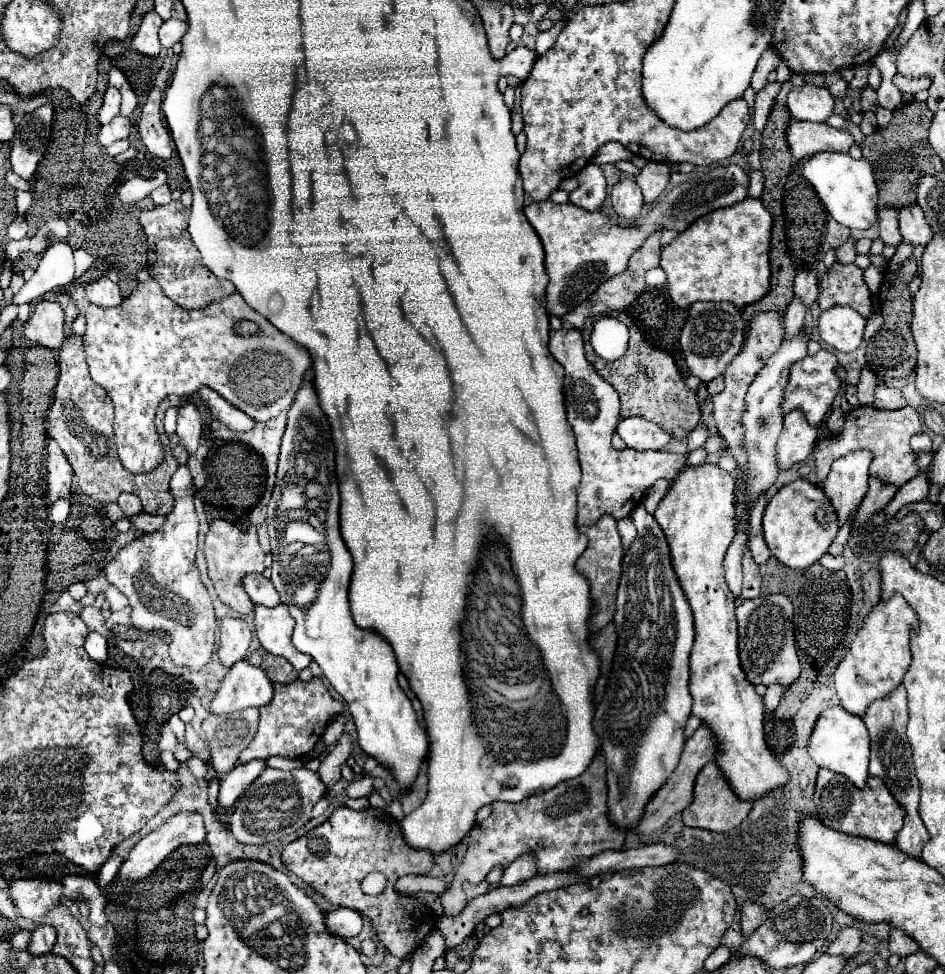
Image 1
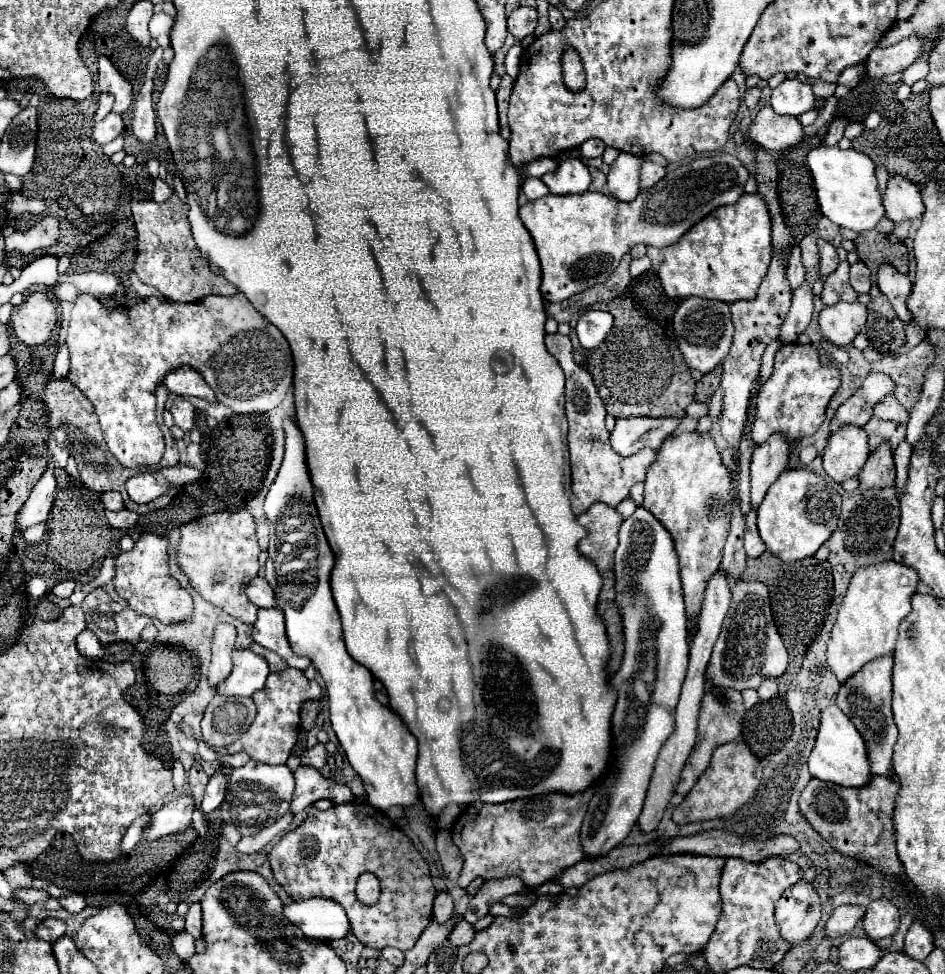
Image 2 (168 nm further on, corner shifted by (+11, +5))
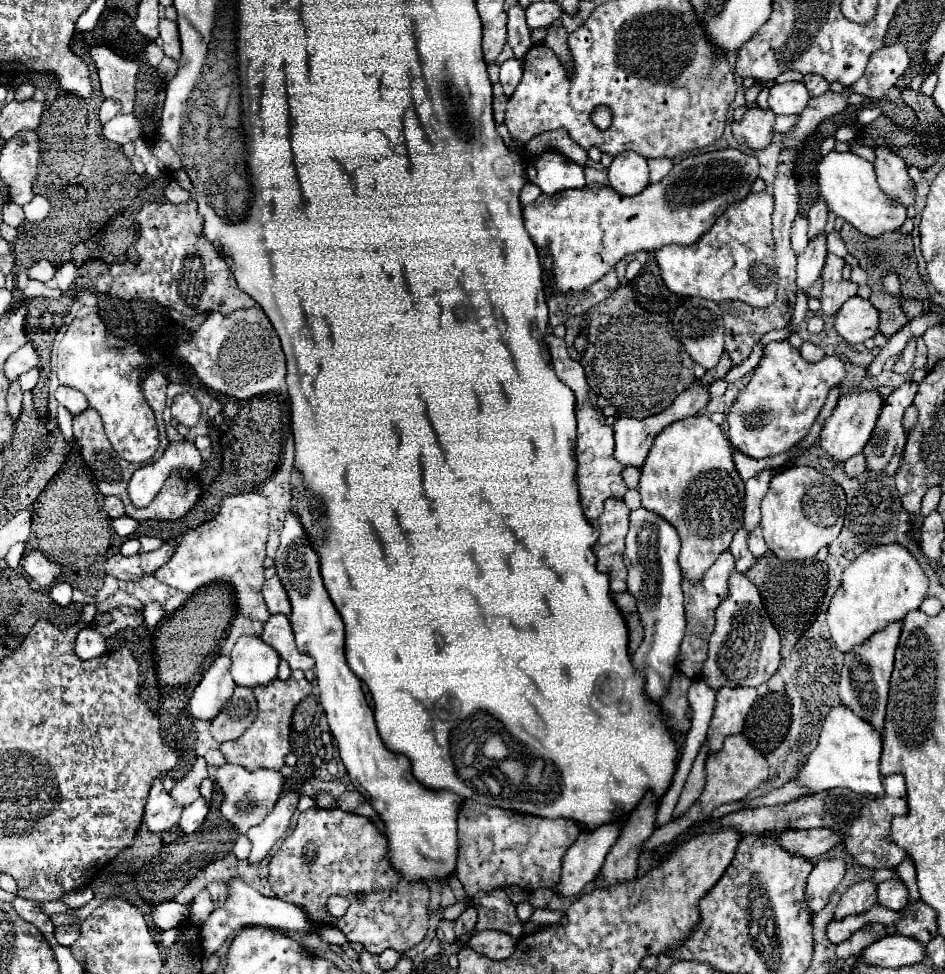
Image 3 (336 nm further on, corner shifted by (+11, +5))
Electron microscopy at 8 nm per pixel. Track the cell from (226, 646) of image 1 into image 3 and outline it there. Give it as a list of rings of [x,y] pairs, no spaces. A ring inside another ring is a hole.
[[[218,656],[204,674],[190,698],[190,712],[202,720],[212,720],[226,700],[232,696],[236,684],[230,676],[230,656]]]

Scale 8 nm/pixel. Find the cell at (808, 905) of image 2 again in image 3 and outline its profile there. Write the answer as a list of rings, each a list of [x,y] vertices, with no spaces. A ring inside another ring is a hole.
[[[838,858],[838,860],[826,860],[826,862],[818,862],[814,866],[814,870],[808,876],[806,882],[806,904],[810,908],[810,914],[818,914],[826,902],[830,892],[840,884],[842,876],[844,876],[846,864]]]

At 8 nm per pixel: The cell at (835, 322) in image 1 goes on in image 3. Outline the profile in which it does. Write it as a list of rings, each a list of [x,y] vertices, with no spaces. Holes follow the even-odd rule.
[[[854,296],[848,302],[844,302],[844,306],[836,312],[834,320],[836,332],[844,338],[844,342],[852,346],[864,342],[866,338],[872,338],[878,330],[876,308],[860,296]]]

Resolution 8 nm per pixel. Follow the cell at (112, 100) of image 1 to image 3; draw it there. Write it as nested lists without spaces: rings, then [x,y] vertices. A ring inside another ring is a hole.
[[[104,100],[102,106],[100,106],[100,122],[106,124],[118,112],[120,112],[120,102],[116,102],[116,100]]]

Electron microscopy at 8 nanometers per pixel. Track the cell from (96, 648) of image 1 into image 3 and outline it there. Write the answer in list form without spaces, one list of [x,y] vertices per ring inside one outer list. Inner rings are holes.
[[[84,628],[76,638],[76,656],[82,660],[92,660],[106,652],[106,638],[96,628]]]

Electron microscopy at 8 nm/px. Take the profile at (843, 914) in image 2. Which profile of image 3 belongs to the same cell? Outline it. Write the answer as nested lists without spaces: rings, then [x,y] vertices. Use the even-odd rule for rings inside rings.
[[[858,882],[842,894],[834,912],[834,920],[866,914],[874,904],[876,904],[876,886],[872,882]]]

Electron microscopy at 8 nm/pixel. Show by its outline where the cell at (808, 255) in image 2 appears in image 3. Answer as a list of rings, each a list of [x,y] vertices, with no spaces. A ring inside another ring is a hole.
[[[818,200],[810,212],[808,212],[808,222],[810,222],[810,228],[808,228],[808,238],[816,238],[820,232],[824,232],[824,226],[826,226],[826,220],[828,220],[828,210],[826,210],[826,204],[822,200]]]

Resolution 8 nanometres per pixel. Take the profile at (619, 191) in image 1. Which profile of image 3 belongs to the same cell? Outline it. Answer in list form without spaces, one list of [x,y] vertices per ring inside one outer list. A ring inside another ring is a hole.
[[[622,152],[608,168],[608,178],[622,196],[636,196],[648,186],[648,160],[636,152]]]

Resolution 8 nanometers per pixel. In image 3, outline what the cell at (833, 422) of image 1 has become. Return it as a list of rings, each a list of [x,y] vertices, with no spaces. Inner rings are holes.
[[[842,344],[838,346],[838,354],[846,354],[852,364],[862,366],[862,368],[868,368],[872,364],[872,360],[874,360],[872,352],[856,352],[856,350],[852,350],[848,346],[842,346]]]

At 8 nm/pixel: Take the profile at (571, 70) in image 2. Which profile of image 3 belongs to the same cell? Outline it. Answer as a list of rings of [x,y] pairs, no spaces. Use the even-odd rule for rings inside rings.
[[[564,26],[550,28],[542,42],[556,52],[556,56],[564,62],[564,66],[572,66],[572,54],[568,54],[568,44],[566,44],[568,42],[568,30]]]

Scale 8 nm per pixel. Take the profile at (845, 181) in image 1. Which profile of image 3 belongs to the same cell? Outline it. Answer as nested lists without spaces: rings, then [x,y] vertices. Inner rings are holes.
[[[836,152],[826,154],[818,164],[818,196],[826,202],[828,210],[844,218],[848,224],[858,228],[862,234],[880,236],[888,230],[898,230],[906,220],[904,206],[892,206],[884,192],[876,184],[874,166],[856,156],[854,152]]]

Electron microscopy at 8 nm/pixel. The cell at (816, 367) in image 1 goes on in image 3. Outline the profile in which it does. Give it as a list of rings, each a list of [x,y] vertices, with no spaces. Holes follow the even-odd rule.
[[[788,340],[768,344],[750,384],[730,410],[728,422],[732,446],[752,458],[770,458],[790,450],[808,434],[828,398],[828,392],[840,386],[844,376],[844,362],[836,356],[826,356],[812,364],[806,362],[800,356],[800,350]]]

